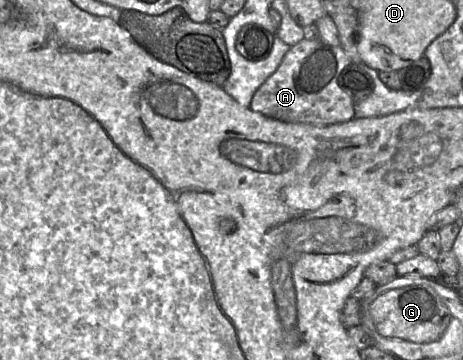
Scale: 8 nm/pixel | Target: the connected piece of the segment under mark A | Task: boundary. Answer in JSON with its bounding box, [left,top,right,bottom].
[249,39,355,126]

